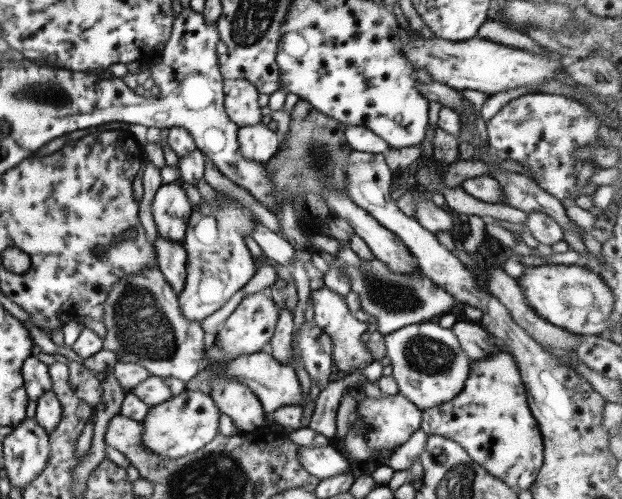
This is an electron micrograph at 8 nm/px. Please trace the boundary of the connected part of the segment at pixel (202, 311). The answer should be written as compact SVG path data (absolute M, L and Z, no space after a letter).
M217 192L221 196L219 206L211 206L202 198L201 207L193 211L188 221L183 246L186 248L187 263L184 288L177 295L178 304L183 317L190 322L204 320L222 308L232 295L240 291L256 272L256 263L252 252L246 245L246 236L254 235L253 226L260 223L250 210L235 201L226 193Z

